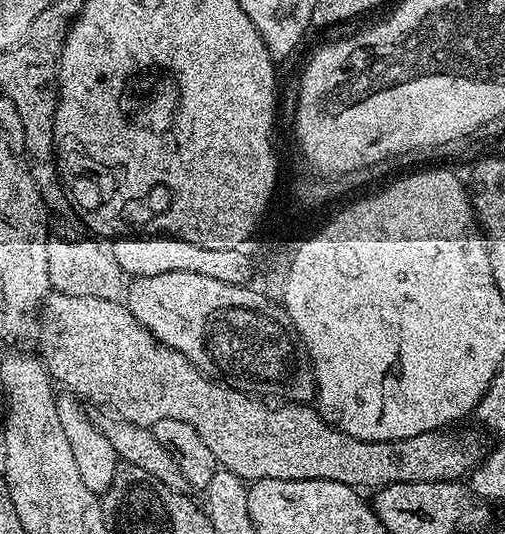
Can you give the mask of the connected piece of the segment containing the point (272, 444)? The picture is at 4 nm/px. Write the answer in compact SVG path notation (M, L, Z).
M53 291L43 303L42 317L43 313L48 330L44 333L42 360L57 386L65 385L68 388L65 390L81 402L89 406L105 405L108 408L105 410L135 425L151 427L162 419L182 419L182 423L190 423L190 427L202 435L206 447L214 451L217 466L229 469L246 483L262 479L326 479L375 491L381 485L403 481L460 481L467 478L486 456L483 432L437 431L419 433L405 441L359 441L333 429L311 404L280 403L275 409L272 406L275 404L265 403L241 389L232 389L206 376L186 359L186 355L153 339L150 331L134 319L124 301Z

